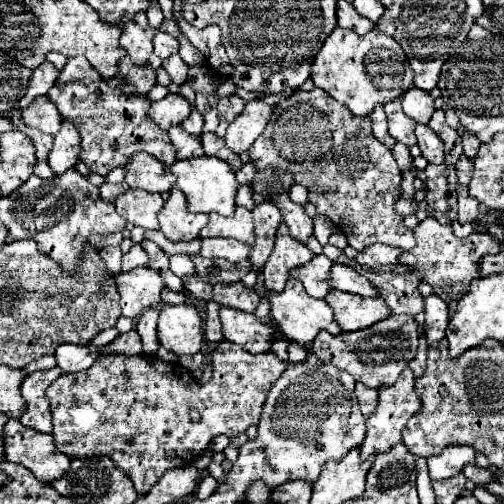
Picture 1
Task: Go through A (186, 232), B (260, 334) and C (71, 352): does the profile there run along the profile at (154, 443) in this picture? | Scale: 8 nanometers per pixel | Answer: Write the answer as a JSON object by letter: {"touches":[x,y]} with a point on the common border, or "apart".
{"A":"apart","B":{"touches":[245,349]},"C":{"touches":[84,369]}}

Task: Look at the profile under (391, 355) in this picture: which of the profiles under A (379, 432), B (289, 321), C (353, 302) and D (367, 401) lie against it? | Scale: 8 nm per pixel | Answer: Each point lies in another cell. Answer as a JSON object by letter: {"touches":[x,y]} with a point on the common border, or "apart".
{"A":{"touches":[396,381]},"B":{"touches":[325,331]},"C":{"touches":[369,326]},"D":{"touches":[366,385]}}

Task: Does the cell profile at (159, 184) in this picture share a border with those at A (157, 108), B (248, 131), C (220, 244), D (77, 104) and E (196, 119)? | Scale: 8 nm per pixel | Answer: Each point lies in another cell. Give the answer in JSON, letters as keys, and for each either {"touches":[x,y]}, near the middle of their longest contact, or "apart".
{"A":"apart","B":"apart","C":"apart","D":{"touches":[147,153]},"E":"apart"}

